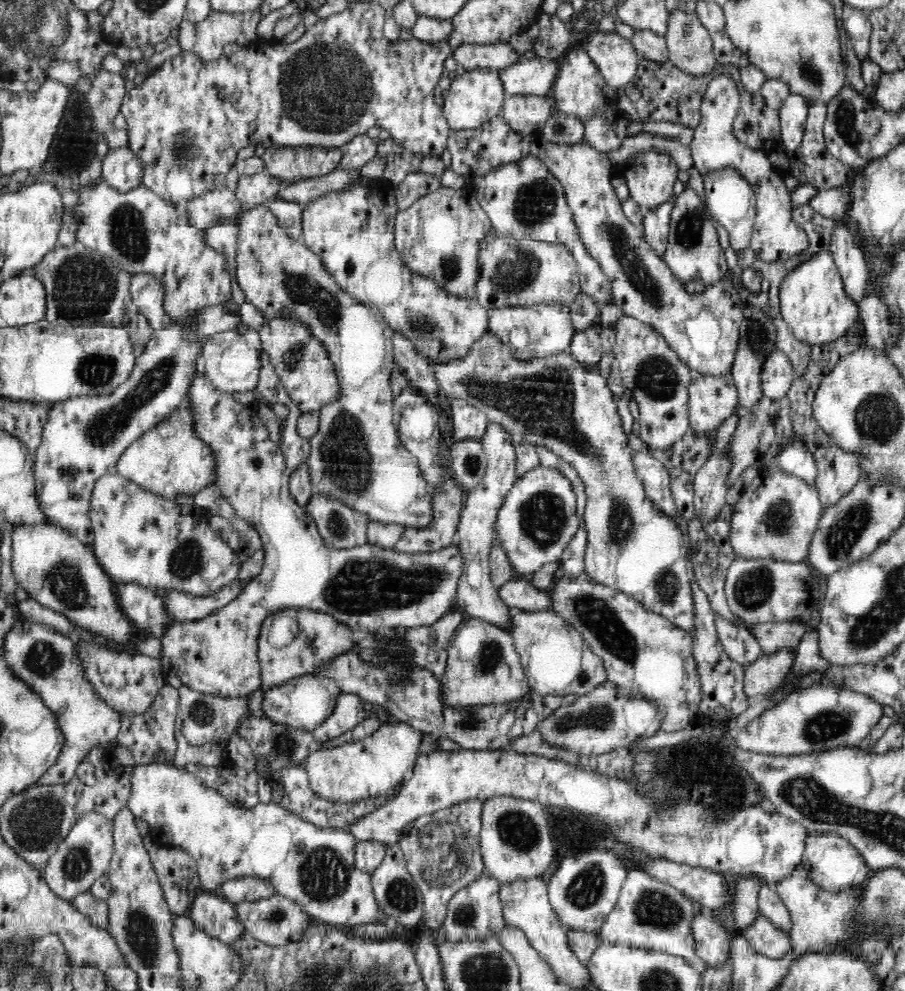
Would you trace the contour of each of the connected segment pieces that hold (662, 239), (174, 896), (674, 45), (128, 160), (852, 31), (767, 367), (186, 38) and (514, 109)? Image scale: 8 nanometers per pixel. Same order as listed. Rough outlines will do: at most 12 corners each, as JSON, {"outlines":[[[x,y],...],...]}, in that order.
{"outlines":[[[674,199],[645,211],[646,242],[658,257],[668,248]],[[144,840],[173,916],[188,914],[196,859]],[[693,5],[669,12],[664,34],[680,71],[709,76],[718,62]],[[127,146],[104,156],[101,176],[119,192],[142,185],[142,160]],[[843,3],[843,26],[857,56],[867,59],[867,12]],[[775,349],[760,376],[763,396],[787,396],[795,372]],[[260,7],[179,24],[177,43],[203,61],[259,38]],[[511,95],[501,115],[514,131],[542,132],[550,95]]]}

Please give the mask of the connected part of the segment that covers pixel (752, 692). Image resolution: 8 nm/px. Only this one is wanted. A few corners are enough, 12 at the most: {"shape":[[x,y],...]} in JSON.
{"shape":[[795,654],[761,655],[744,668],[743,691],[761,700],[783,684]]}

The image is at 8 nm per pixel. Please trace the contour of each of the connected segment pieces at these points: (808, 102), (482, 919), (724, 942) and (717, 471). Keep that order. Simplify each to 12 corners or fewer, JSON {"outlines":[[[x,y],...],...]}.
{"outlines":[[[790,93],[777,110],[781,146],[800,148],[808,110],[816,102]],[[485,868],[448,901],[448,941],[497,938],[508,925]],[[699,910],[692,925],[696,954],[709,968],[731,960],[719,920]],[[715,454],[696,473],[693,512],[714,524],[729,492],[725,456]]]}

